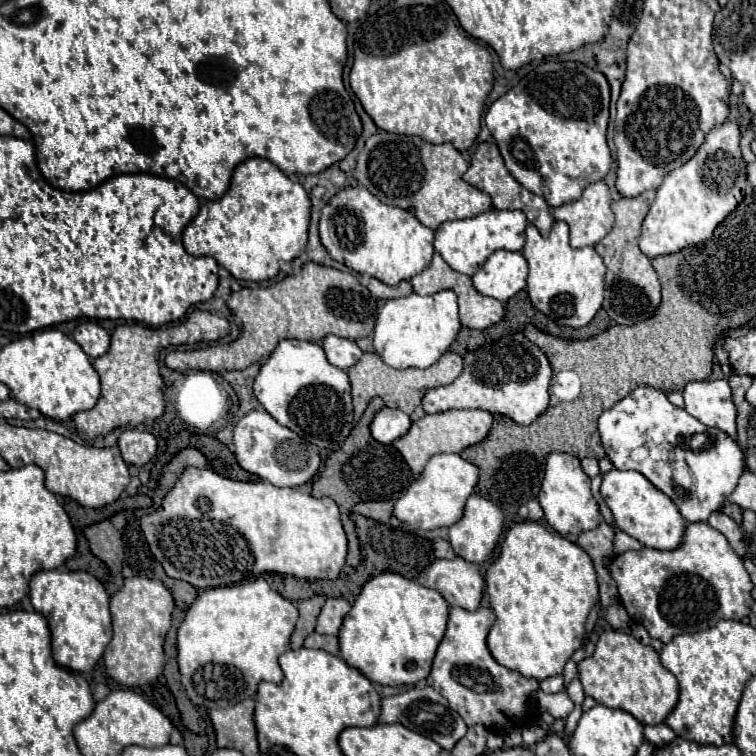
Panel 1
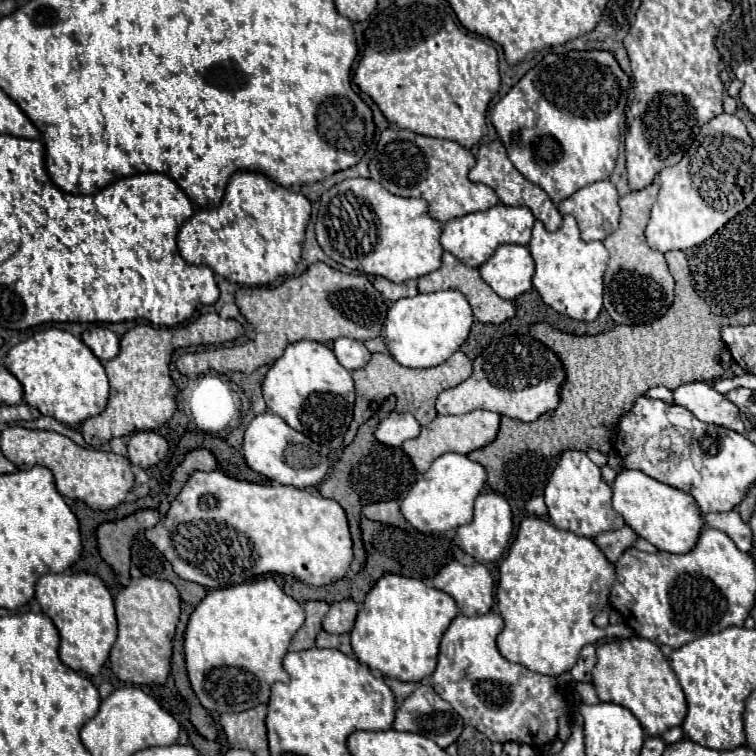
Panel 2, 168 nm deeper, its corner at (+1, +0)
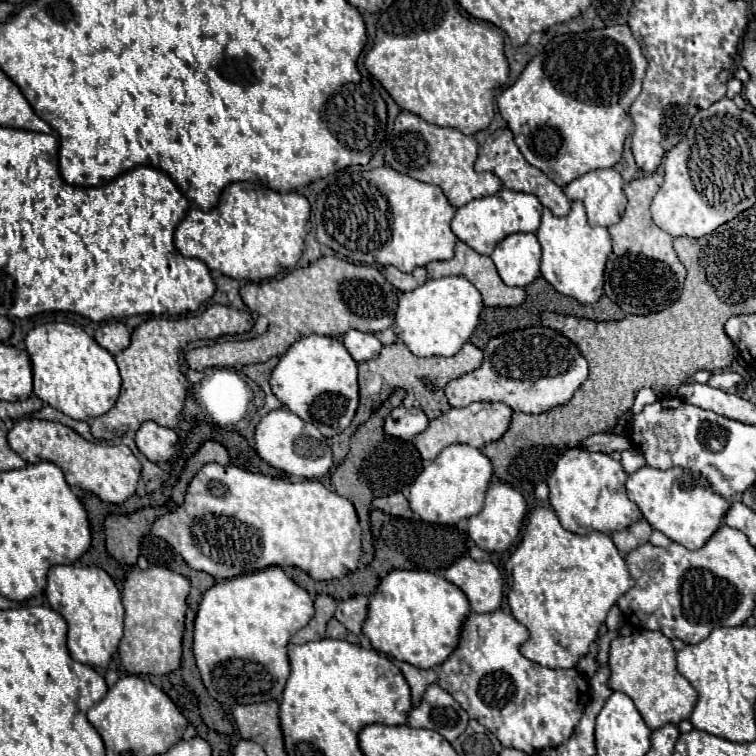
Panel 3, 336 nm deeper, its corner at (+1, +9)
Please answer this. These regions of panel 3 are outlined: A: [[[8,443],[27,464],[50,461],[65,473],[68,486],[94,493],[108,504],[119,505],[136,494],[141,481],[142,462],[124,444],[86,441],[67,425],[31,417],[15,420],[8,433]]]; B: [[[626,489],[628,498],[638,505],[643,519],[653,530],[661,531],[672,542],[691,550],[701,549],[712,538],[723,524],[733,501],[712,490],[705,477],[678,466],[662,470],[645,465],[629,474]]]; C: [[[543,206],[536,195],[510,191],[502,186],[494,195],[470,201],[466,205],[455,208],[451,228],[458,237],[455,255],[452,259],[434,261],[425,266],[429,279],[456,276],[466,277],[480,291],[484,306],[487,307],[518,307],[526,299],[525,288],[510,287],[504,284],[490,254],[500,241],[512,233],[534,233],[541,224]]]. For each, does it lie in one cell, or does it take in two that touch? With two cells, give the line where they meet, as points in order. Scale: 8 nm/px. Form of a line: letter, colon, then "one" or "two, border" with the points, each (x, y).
A: one
B: one
C: two, border (458, 240), (462, 240), (478, 252), (489, 256)

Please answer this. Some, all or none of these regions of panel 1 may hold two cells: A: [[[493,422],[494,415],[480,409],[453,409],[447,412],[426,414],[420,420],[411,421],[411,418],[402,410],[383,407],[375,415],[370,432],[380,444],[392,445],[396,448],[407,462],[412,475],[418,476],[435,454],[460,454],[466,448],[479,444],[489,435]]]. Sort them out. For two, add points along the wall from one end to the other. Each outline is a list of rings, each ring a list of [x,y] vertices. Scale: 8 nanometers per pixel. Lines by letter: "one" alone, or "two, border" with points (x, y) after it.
A: two, border (412, 421), (408, 430), (392, 444)

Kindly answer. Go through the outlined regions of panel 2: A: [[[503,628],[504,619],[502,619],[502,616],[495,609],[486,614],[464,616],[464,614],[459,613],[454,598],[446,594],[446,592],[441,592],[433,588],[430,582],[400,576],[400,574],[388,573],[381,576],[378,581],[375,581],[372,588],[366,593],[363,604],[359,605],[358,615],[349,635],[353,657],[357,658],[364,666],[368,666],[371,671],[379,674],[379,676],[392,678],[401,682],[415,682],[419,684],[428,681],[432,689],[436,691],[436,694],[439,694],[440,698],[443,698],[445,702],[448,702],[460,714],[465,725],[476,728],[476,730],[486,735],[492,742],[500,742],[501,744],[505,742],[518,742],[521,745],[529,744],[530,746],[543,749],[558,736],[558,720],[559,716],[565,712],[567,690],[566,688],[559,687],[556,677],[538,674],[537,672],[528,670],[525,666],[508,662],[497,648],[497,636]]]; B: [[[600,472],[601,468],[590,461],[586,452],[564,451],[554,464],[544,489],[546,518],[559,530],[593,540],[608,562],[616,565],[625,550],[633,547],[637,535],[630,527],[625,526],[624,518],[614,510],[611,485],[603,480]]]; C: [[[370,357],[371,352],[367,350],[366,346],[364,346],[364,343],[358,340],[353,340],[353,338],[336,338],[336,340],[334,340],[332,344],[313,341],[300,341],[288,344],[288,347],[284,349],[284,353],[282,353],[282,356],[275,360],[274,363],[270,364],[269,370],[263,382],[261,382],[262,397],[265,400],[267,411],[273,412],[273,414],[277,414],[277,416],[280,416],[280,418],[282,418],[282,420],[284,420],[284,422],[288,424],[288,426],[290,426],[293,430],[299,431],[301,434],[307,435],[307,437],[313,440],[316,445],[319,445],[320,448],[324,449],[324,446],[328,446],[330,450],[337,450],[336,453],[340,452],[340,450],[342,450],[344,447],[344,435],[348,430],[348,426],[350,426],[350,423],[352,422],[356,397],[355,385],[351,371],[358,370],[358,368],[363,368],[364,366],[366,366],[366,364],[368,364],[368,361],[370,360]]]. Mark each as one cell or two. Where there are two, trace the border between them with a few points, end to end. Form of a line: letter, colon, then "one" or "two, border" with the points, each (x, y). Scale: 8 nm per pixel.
A: two, border (459, 613), (443, 632), (439, 642), (436, 665), (428, 680)
B: two, border (624, 525), (619, 528), (601, 531), (590, 538)
C: two, border (330, 344), (329, 346), (337, 361), (350, 371)

